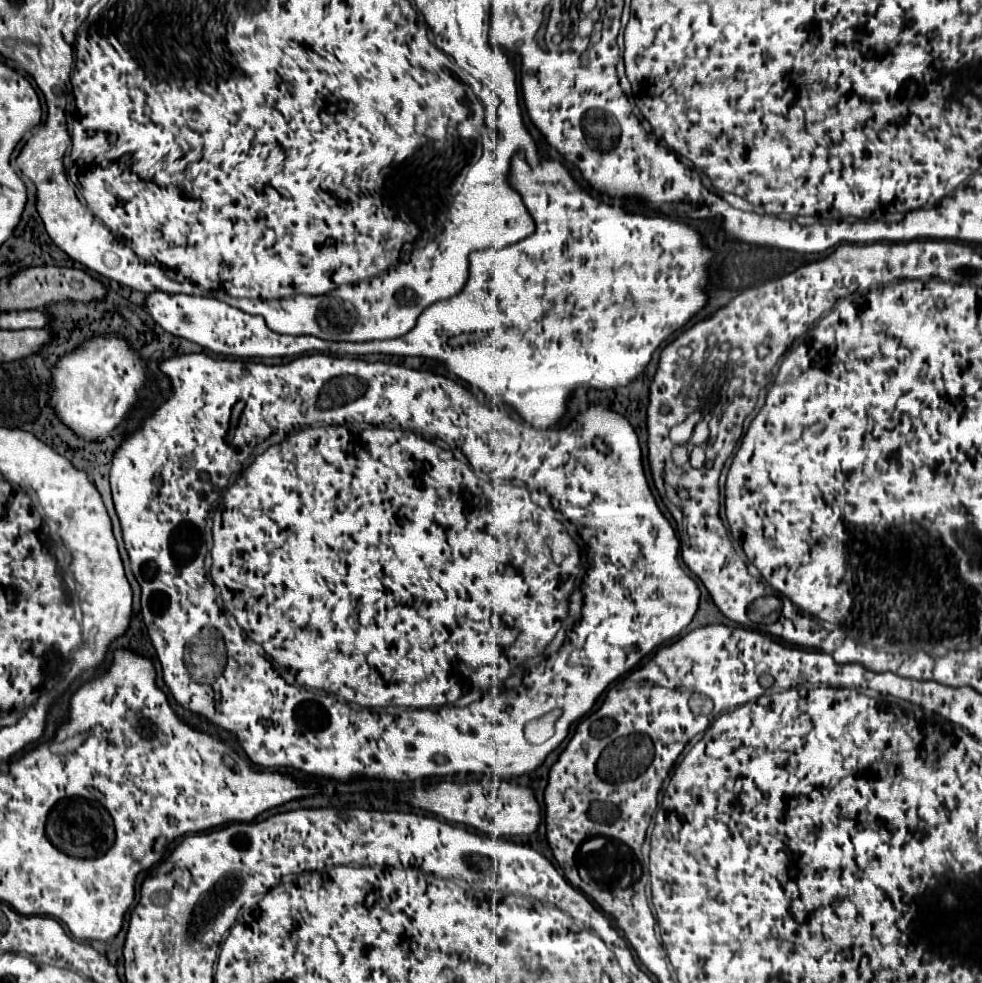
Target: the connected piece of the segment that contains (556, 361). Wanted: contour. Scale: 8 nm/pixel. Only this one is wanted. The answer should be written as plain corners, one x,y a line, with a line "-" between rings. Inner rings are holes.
513,157
511,163
511,175
509,181
513,185
513,189
523,197
525,207
529,209
531,217
535,219
535,233
519,243
513,243
509,247
503,247
499,251
495,249
483,249
483,251
475,251
469,255
469,281
465,285
465,289
445,301
437,301
431,307
427,307
421,317
417,319
415,329
411,329
407,335
399,337
399,339
390,340
374,340
367,341
367,343
339,343
339,341
323,341
319,337
287,337
287,335
279,335
271,329
265,327
265,321
259,315
249,315
243,313
235,307
225,305
219,299
213,297
191,297
191,295
167,295
161,291
155,291
151,295
147,295
147,307
151,309
151,317
171,335
189,339
213,353
221,353
221,355
233,355
233,357
297,357
301,353
329,353
329,355
367,355
367,353
387,353
387,355
417,355
417,357
431,357
431,359
439,359
447,365
447,371
454,375
456,378
467,381
470,387
473,387
483,392
489,405
511,405
513,409
517,409
517,413
531,423
533,427
539,429
547,429
549,425
557,423
563,413
565,413
565,401
571,395
573,389
577,387
595,387
595,389
609,389
609,387
619,387
619,385
627,385
631,383
643,369
645,365
651,361
653,351
679,327
683,327
703,305
705,305
705,293
703,287
707,285
707,269
705,263
711,261
711,251
707,251
701,243
701,237
697,233
697,229
689,227
683,221
675,221
669,217
643,217
643,215
631,215
625,213
619,205
613,203
605,203
599,199
593,199
589,193
585,193
569,175
569,171
559,163
559,161
541,161
539,169
531,169
523,157

